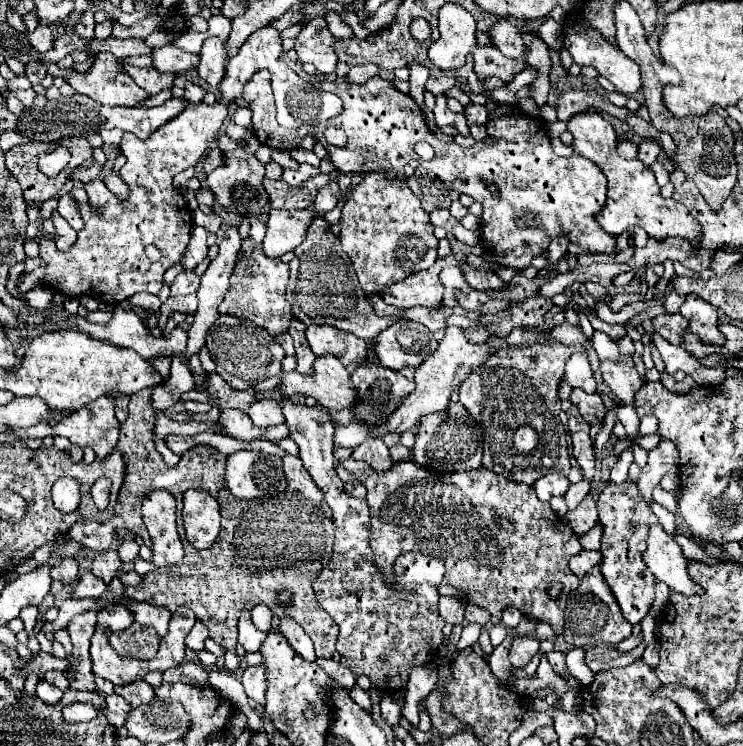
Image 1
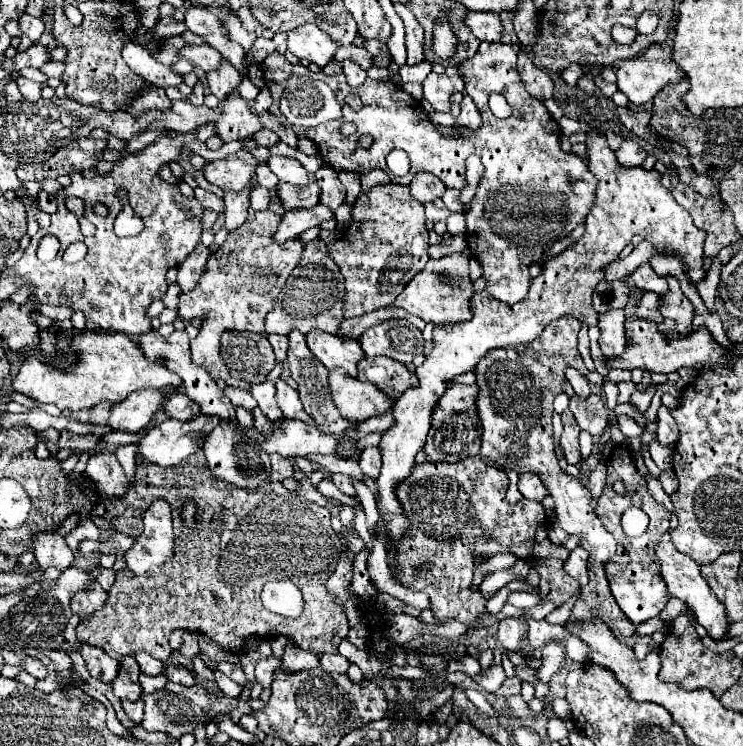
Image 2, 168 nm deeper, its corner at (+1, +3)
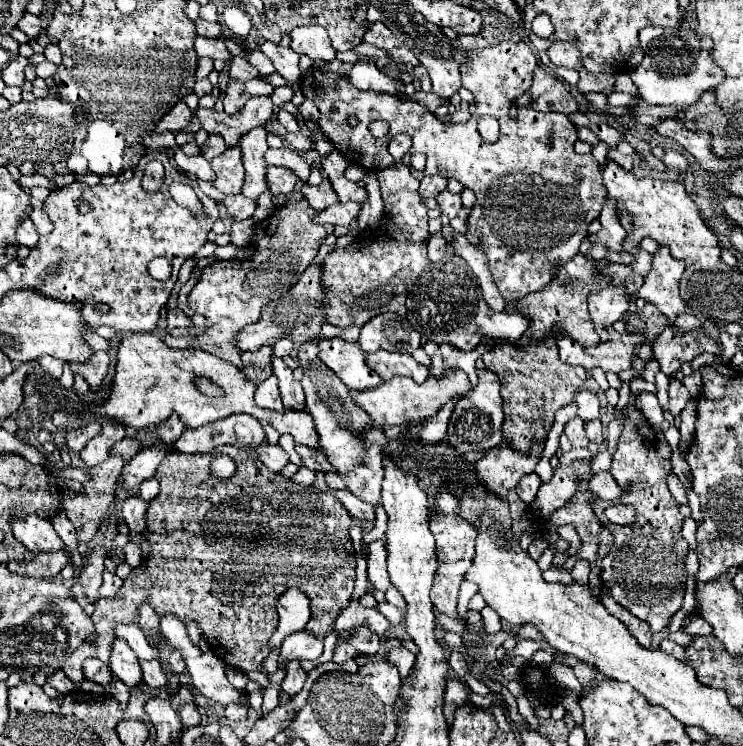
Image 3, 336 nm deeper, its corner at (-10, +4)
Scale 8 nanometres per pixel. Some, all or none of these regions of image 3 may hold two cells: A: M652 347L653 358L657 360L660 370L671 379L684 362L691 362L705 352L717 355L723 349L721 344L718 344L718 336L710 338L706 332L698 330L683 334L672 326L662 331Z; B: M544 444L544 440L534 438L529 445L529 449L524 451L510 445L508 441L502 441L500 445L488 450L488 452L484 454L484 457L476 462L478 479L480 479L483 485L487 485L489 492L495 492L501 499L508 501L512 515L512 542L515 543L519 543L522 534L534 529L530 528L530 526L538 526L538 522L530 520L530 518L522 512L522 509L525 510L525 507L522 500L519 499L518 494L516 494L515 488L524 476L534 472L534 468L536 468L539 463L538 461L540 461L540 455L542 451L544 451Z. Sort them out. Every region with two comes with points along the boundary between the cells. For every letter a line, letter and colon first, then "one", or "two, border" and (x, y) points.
A: one
B: one

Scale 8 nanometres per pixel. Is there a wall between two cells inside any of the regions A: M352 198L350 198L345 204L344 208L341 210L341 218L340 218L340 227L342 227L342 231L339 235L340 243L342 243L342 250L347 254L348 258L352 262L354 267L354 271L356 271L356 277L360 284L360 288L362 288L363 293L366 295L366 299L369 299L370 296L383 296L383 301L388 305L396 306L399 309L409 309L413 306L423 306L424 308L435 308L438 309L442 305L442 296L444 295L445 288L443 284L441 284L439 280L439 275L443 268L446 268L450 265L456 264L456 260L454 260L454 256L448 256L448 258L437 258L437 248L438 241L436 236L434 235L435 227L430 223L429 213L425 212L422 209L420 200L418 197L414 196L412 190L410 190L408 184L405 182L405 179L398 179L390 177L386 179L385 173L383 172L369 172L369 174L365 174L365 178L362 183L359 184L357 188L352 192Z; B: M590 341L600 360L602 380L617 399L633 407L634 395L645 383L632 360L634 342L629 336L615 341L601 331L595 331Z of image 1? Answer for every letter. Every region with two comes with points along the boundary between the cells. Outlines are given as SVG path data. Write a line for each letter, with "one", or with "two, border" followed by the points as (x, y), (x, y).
A: two, border (437, 258), (429, 267), (410, 273), (403, 279), (392, 283), (383, 295)
B: two, border (615, 341), (620, 350), (620, 358), (618, 360), (609, 358), (600, 360)

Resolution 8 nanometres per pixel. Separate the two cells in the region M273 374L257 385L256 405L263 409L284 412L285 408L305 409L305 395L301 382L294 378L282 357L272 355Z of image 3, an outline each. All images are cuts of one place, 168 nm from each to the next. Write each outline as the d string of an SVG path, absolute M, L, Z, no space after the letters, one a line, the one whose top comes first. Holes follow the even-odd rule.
M272 355L272 371L278 379L278 387L285 408L305 409L305 395L301 382L294 378L291 370L282 357Z
M271 374L264 382L257 385L255 392L256 405L263 409L284 412L285 406L282 402L277 376Z

